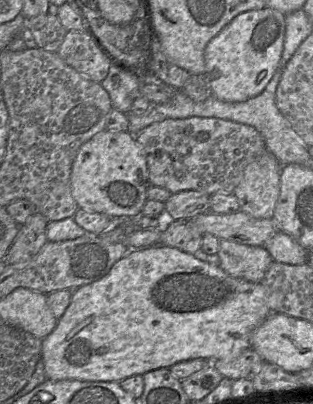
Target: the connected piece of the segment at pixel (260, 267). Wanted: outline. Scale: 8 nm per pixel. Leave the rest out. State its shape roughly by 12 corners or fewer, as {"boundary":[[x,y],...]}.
{"boundary":[[220,239],[220,267],[261,282],[273,258],[264,246]]}

